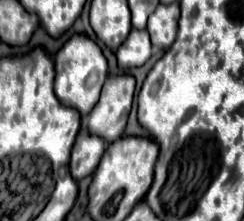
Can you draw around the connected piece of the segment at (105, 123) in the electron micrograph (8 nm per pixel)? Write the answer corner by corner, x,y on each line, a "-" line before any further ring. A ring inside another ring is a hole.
110,75
102,87
100,101
88,115
88,131
112,143
124,135
132,109
136,81
132,75

